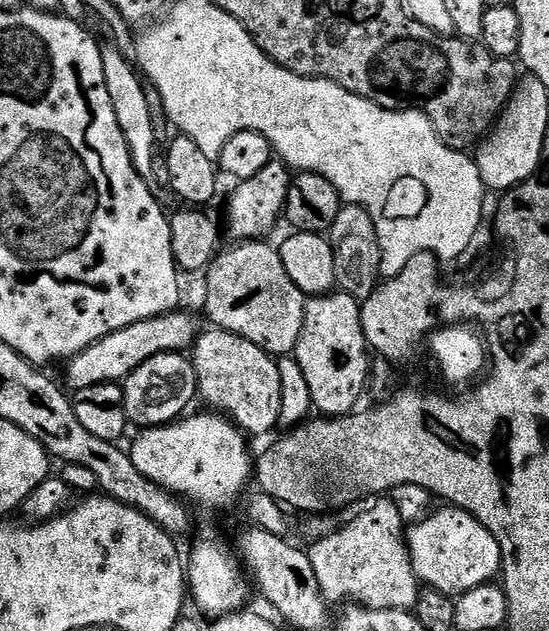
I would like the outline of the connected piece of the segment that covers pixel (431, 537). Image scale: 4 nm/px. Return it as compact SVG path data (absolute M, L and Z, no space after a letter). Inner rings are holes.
M458 508L435 510L420 517L415 526L406 531L408 555L416 576L424 587L439 590L442 594L458 596L467 590L488 585L500 573L503 557L497 540L468 514Z

